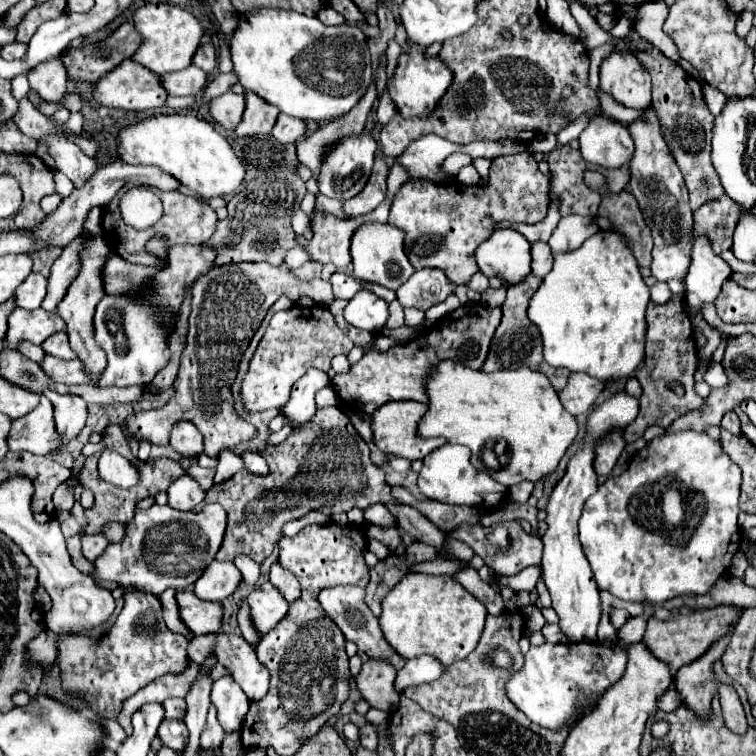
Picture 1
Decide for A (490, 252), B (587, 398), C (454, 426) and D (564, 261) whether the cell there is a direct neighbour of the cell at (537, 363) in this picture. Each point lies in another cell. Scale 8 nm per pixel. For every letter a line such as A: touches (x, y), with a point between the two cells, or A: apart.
A: touches (521, 281)
B: touches (566, 384)
C: touches (529, 368)
D: touches (540, 334)

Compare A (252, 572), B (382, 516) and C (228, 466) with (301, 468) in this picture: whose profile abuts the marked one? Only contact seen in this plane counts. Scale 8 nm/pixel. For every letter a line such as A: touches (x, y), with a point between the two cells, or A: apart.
A: touches (248, 556)
B: touches (373, 504)
C: touches (229, 477)

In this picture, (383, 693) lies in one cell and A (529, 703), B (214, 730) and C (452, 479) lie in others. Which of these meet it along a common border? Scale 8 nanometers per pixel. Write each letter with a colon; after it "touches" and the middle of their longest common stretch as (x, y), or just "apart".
A: apart
B: apart
C: apart

